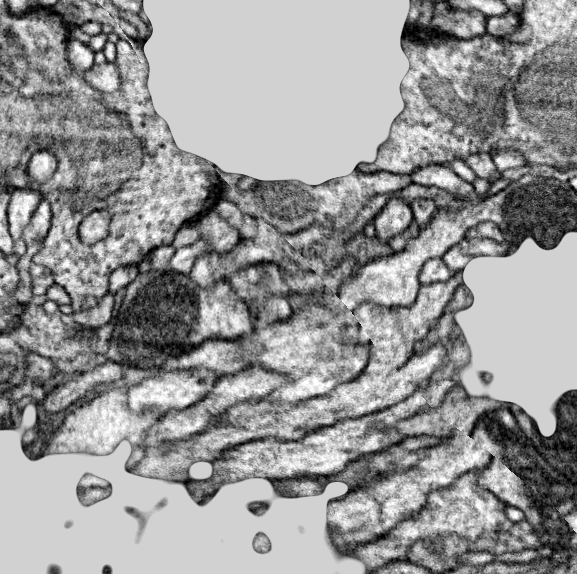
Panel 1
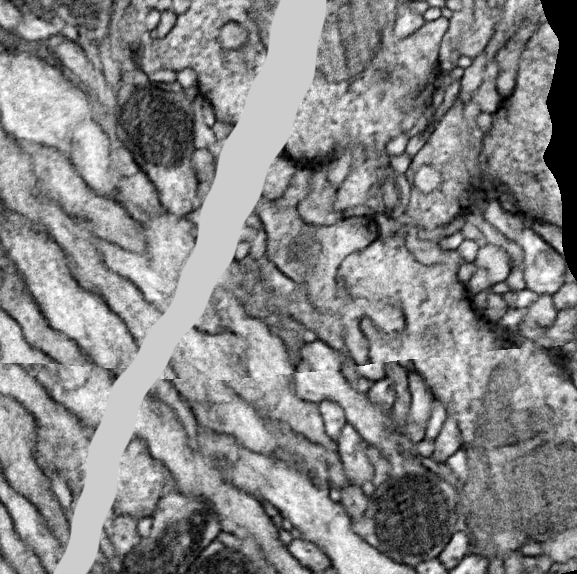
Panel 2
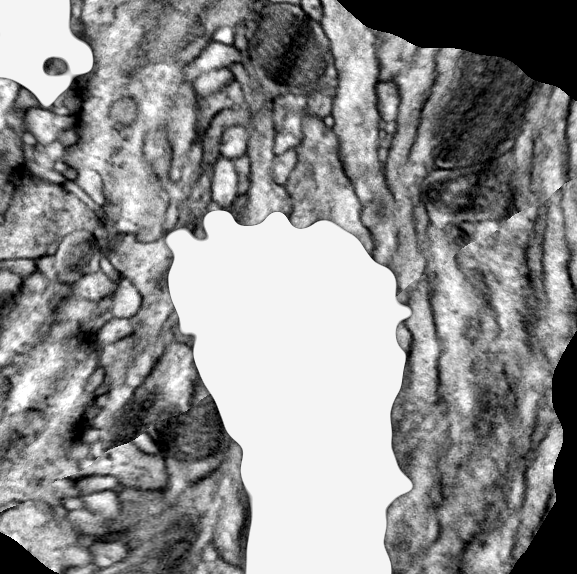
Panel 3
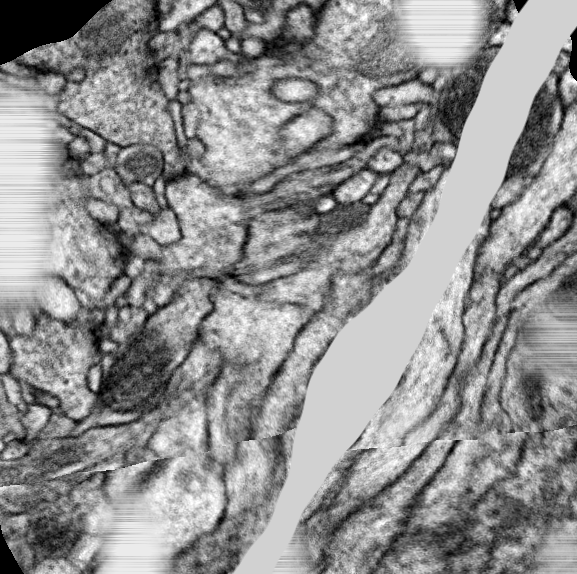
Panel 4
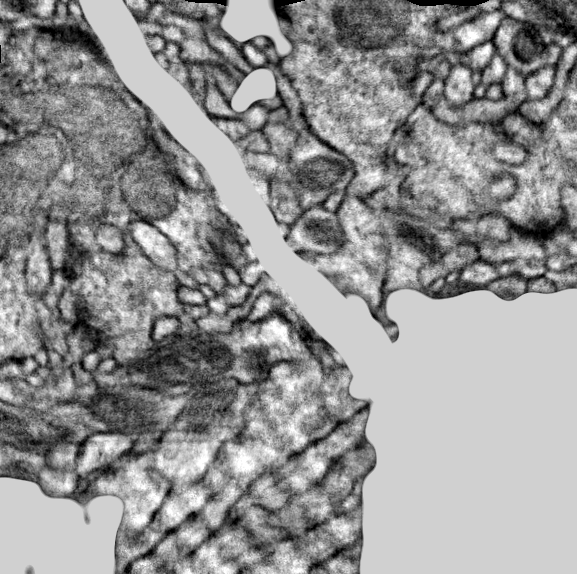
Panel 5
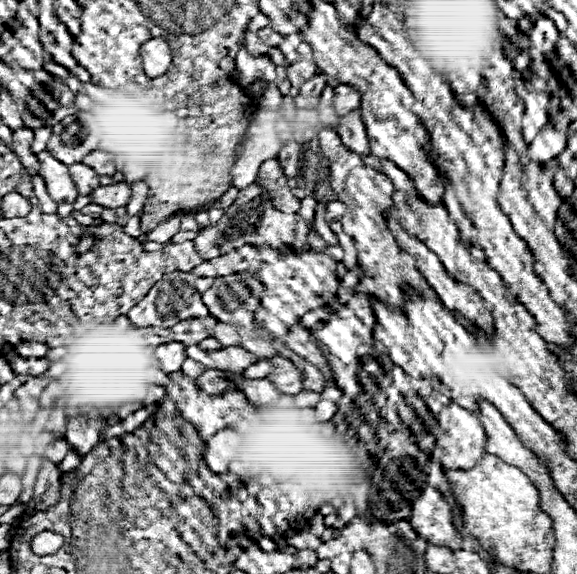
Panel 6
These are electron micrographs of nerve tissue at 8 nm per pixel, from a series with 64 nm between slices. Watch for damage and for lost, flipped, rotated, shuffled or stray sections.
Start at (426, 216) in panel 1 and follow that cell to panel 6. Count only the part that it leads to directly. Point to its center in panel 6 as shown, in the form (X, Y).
(261, 142)

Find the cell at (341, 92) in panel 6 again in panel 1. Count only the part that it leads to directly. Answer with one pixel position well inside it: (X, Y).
(434, 270)

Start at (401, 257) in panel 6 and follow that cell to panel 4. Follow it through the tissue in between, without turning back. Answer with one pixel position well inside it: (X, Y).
(357, 249)

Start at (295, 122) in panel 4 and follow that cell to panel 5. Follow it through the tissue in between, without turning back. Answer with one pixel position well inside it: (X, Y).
(503, 187)

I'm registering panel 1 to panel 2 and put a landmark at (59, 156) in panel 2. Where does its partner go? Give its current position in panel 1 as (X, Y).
(153, 430)

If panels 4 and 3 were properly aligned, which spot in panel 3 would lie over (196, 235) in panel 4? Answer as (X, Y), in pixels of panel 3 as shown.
(153, 288)

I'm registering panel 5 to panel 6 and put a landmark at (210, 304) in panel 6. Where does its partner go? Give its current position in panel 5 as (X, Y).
(309, 215)

